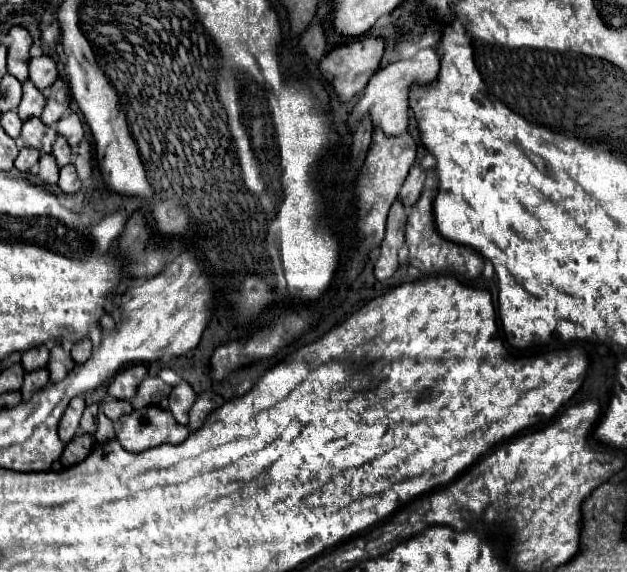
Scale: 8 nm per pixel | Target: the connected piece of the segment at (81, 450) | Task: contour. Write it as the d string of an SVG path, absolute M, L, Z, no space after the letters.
M83 434L83 436L75 436L63 450L61 454L61 464L63 466L73 466L81 460L85 460L91 450L93 450L93 444L95 444L95 438L89 436L89 434Z

